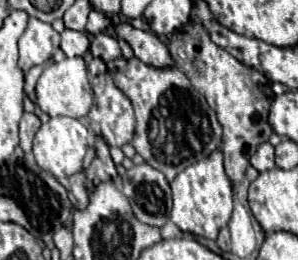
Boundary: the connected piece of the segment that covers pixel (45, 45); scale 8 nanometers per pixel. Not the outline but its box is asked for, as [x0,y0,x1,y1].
[19,18,59,72]

